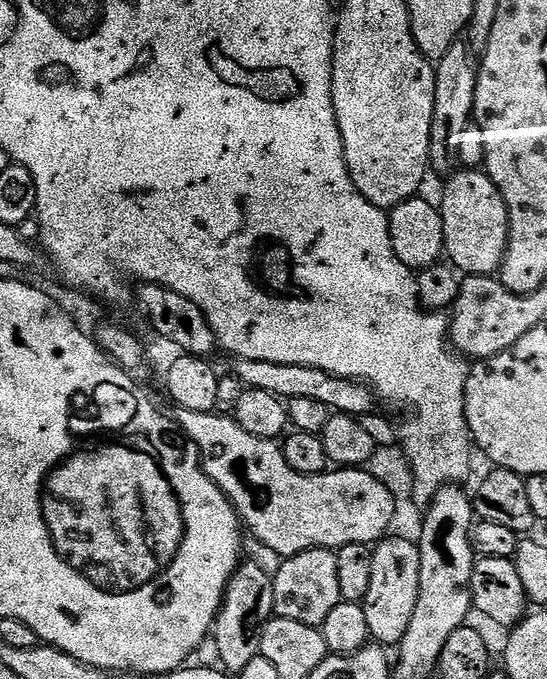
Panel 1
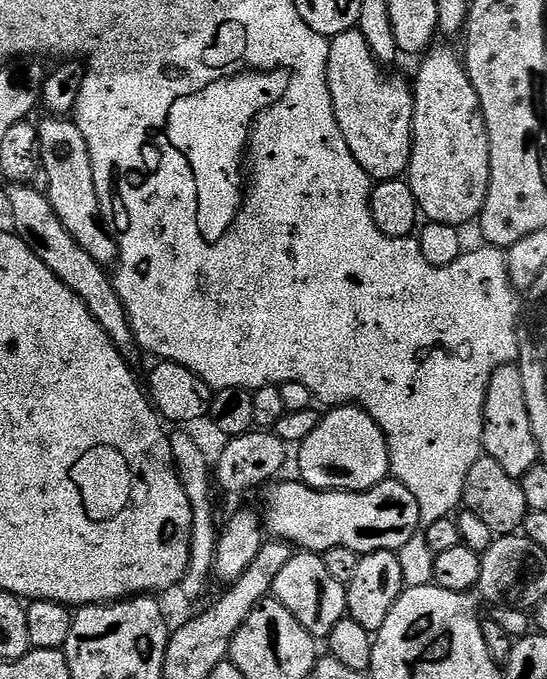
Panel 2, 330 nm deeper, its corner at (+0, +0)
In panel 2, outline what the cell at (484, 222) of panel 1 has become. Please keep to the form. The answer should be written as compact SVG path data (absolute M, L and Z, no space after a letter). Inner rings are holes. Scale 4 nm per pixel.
M436 46L420 62L412 88L412 157L406 179L425 221L460 228L479 217L488 197L490 146L486 122L458 52L456 56L454 49Z

